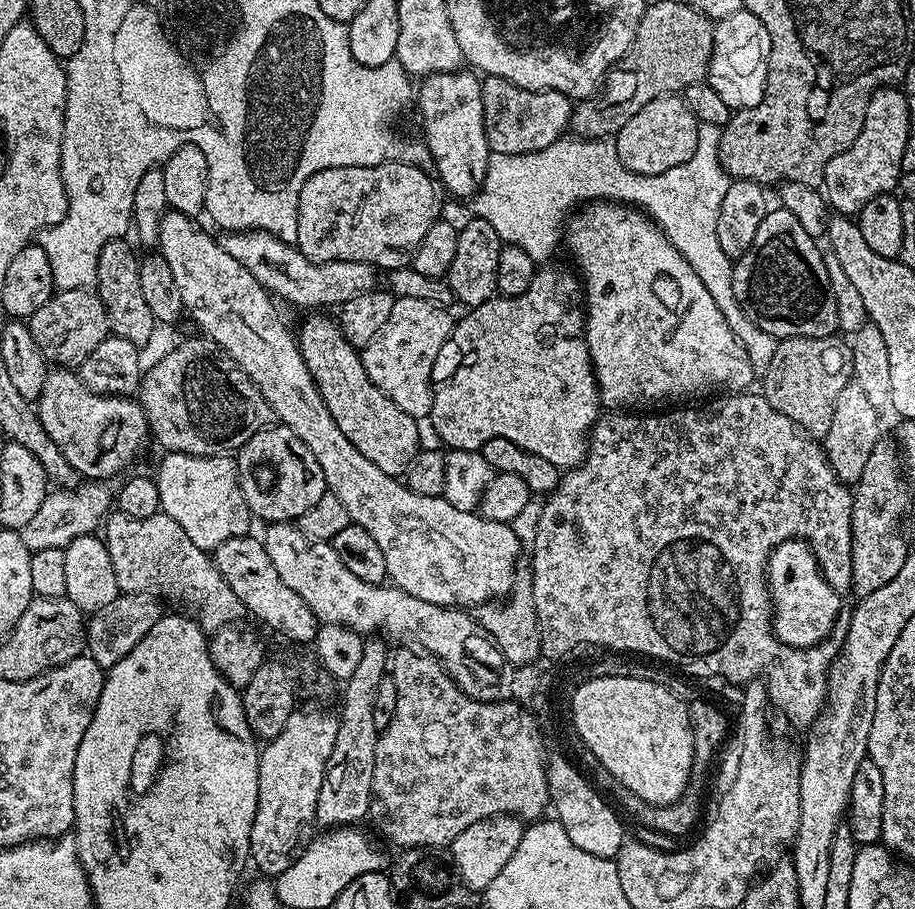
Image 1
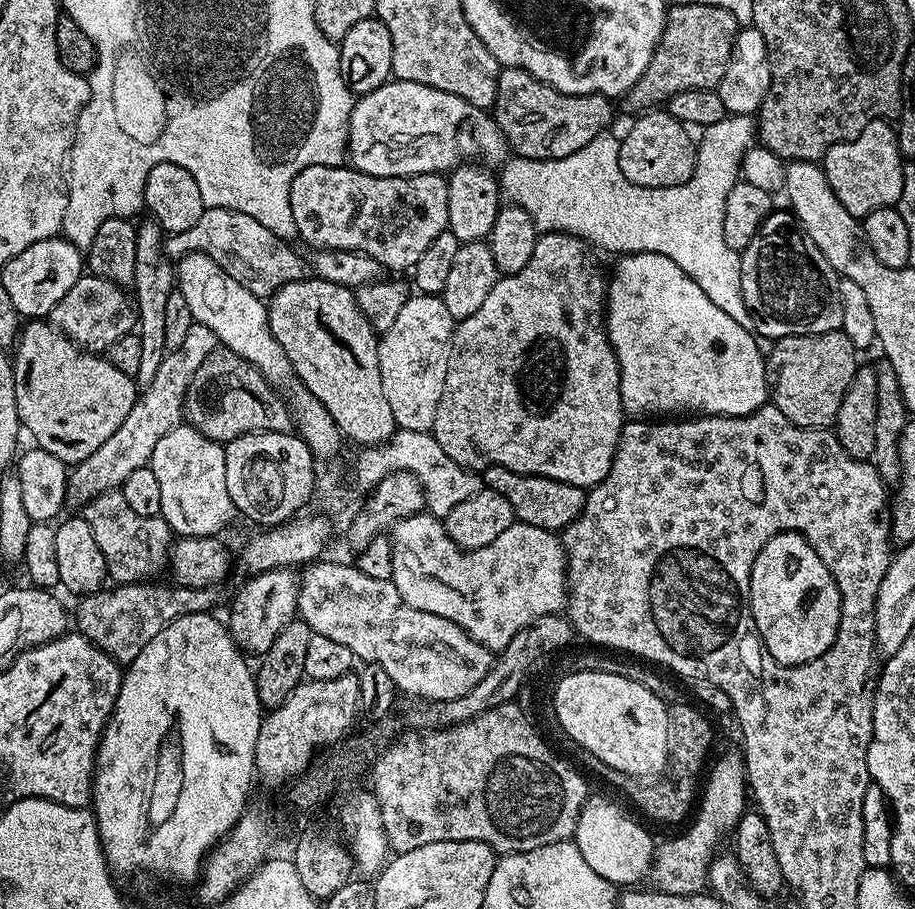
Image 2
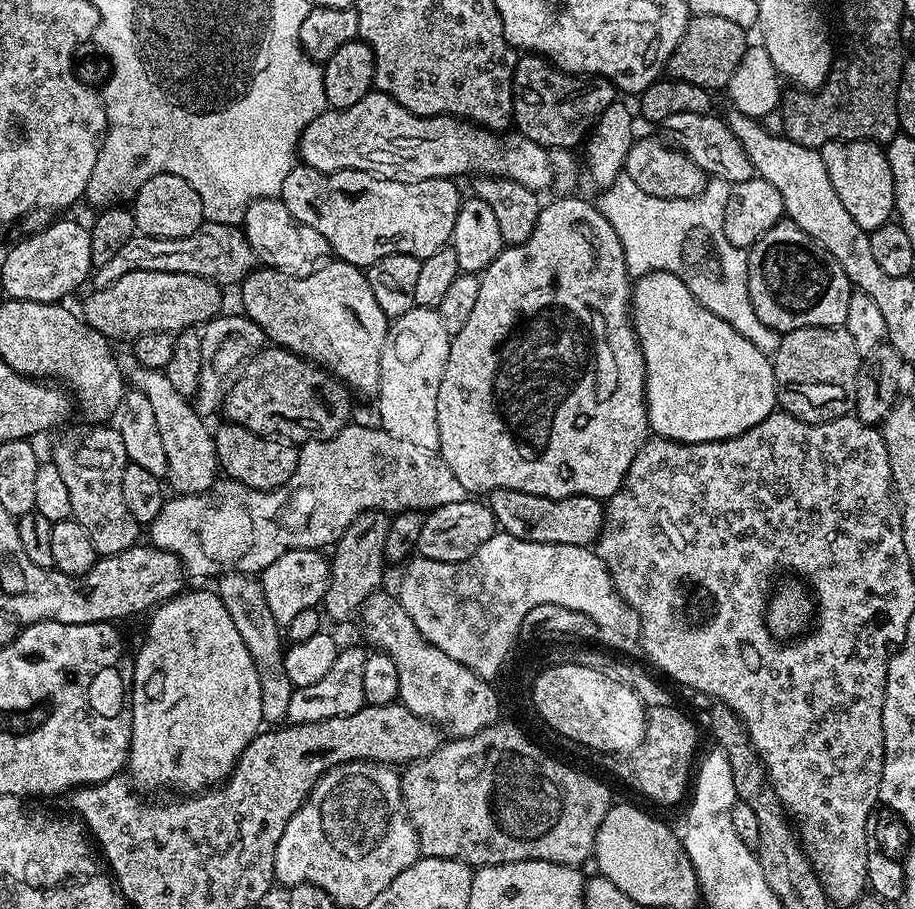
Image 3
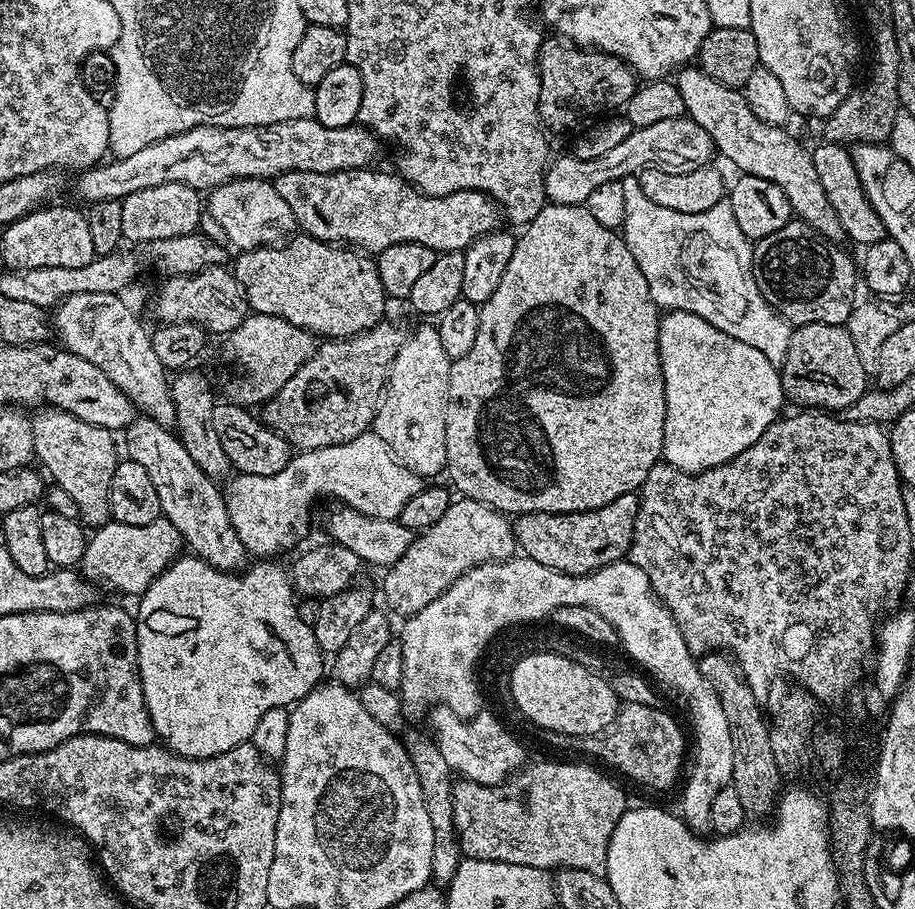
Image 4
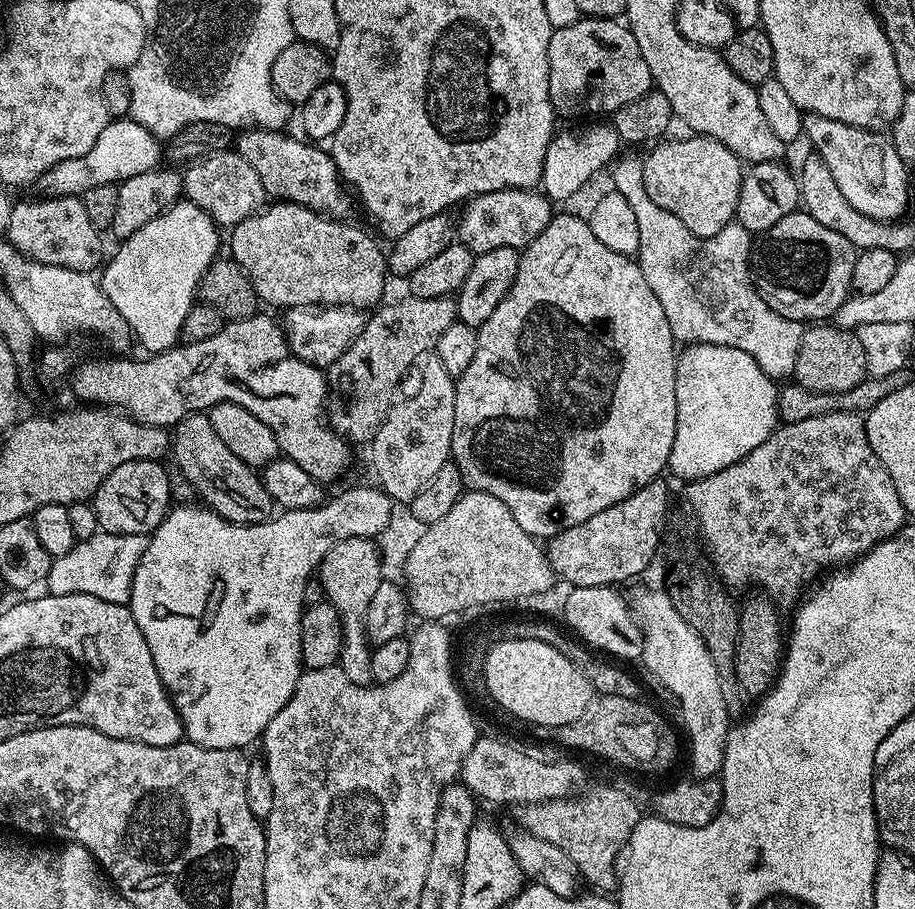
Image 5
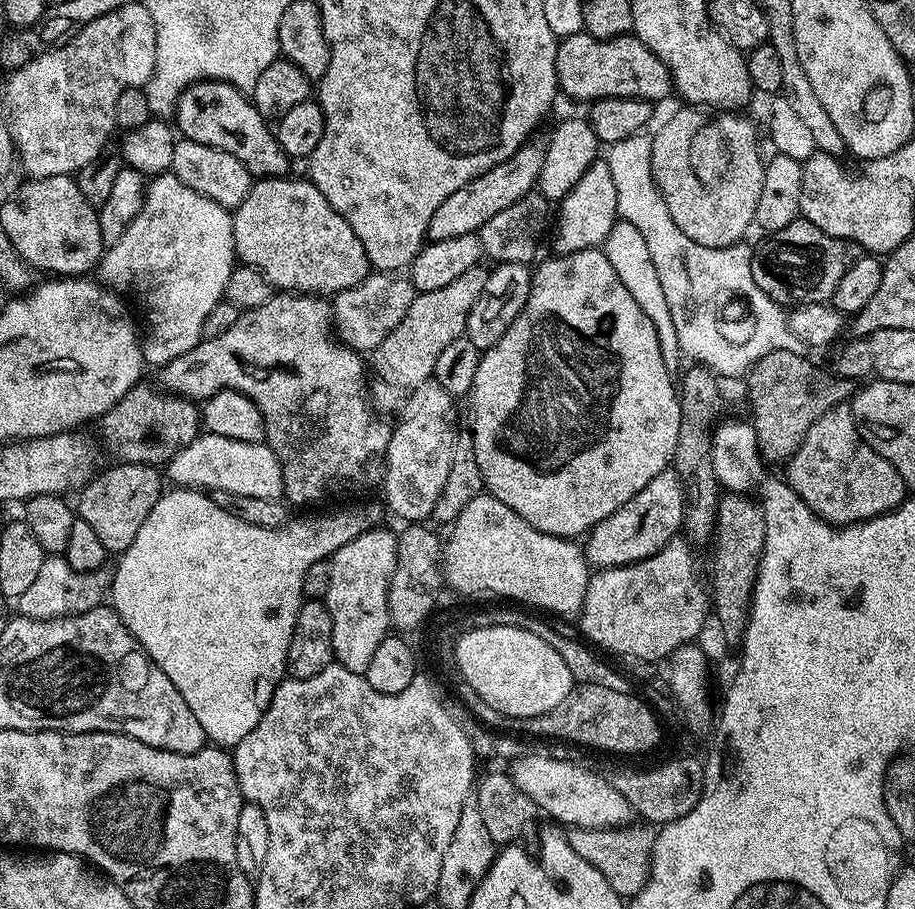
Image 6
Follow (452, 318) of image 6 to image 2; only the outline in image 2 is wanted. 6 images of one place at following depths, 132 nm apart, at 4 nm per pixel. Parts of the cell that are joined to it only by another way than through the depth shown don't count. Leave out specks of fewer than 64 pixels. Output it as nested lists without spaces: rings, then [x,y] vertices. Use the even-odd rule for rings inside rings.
[[[223,346],[217,347],[198,366],[198,374],[184,396],[184,415],[187,423],[206,438],[227,442],[247,432],[292,432],[294,421],[284,398],[272,387],[260,371],[238,354]]]

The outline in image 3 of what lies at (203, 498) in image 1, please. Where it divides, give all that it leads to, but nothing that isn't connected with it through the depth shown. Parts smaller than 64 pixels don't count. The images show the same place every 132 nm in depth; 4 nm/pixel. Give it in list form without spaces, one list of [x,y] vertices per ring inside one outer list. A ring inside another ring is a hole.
[[[131,354],[121,355],[118,361],[127,383],[133,389],[144,392],[146,398],[150,398],[150,406],[154,406],[154,418],[158,422],[158,434],[162,434],[162,446],[166,449],[166,462],[168,463],[166,480],[170,488],[170,483],[172,483],[173,489],[171,488],[171,491],[176,494],[199,494],[211,488],[218,479],[216,441],[214,439],[213,429],[211,427],[208,429],[204,425],[207,424],[205,417],[196,411],[187,397],[178,394],[178,390],[174,390],[170,378],[166,378],[166,374],[161,369],[139,367],[136,363],[136,357]]]

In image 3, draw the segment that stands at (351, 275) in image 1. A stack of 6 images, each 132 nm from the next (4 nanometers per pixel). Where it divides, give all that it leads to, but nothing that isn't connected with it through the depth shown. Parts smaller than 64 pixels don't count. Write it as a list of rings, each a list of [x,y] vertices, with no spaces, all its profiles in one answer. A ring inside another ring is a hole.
[[[203,223],[194,234],[186,238],[154,238],[153,236],[132,236],[110,262],[102,262],[95,269],[94,282],[96,288],[110,286],[110,282],[118,282],[122,274],[130,274],[130,270],[162,270],[178,274],[194,274],[207,280],[213,280],[221,286],[239,285],[240,281],[257,267],[258,261],[243,231],[235,224]]]

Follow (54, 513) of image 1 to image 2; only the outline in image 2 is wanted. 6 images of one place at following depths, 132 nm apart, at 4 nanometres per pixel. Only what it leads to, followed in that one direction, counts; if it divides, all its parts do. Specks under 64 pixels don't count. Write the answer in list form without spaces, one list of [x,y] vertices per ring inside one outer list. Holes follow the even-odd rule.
[[[193,322],[182,346],[165,353],[154,378],[137,395],[134,406],[125,421],[118,426],[118,430],[114,430],[114,434],[110,434],[110,438],[106,438],[106,442],[102,442],[102,446],[98,446],[98,450],[90,454],[90,458],[69,471],[66,497],[69,505],[83,506],[89,504],[95,496],[101,496],[103,492],[119,490],[126,478],[134,474],[134,470],[151,465],[158,438],[162,438],[162,434],[170,434],[170,430],[185,419],[184,396],[188,393],[194,374],[198,374],[198,366],[202,366],[202,362],[206,362],[208,355],[215,352],[217,347],[214,330],[210,330],[210,326]]]

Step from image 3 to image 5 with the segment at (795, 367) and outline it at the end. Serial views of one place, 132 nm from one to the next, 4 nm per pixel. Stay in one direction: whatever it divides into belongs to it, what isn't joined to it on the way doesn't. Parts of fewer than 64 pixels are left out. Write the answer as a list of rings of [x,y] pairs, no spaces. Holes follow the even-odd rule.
[[[820,322],[804,329],[798,348],[798,362],[794,373],[795,383],[811,392],[841,392],[858,386],[868,375],[866,353],[858,343],[855,331]]]

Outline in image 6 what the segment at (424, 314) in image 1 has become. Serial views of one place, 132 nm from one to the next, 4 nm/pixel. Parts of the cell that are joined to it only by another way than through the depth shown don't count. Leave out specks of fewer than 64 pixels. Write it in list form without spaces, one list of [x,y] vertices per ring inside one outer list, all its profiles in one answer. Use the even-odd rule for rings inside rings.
[[[434,382],[423,384],[410,398],[404,421],[393,427],[392,437],[384,455],[384,500],[387,511],[403,522],[424,522],[431,517],[450,475],[450,454],[454,454],[457,401]]]

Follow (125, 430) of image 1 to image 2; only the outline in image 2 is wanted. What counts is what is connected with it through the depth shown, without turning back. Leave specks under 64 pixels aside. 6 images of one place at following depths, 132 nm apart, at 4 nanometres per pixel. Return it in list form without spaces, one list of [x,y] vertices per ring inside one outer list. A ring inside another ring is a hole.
[[[32,318],[21,327],[20,335],[14,345],[14,390],[18,418],[23,431],[33,436],[35,447],[54,454],[64,464],[75,466],[81,464],[114,430],[118,430],[134,406],[138,385],[133,377],[122,374],[118,366],[108,361],[107,355],[79,348],[70,337],[62,334],[44,318]]]

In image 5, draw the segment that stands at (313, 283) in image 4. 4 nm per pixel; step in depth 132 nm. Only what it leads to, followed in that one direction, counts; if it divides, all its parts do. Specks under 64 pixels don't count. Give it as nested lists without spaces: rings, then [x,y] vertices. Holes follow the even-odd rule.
[[[272,202],[255,216],[238,222],[231,229],[226,244],[232,247],[231,259],[239,264],[254,286],[257,297],[268,304],[277,304],[280,310],[309,306],[343,306],[372,310],[385,299],[386,252],[376,245],[377,237],[371,231],[363,232],[343,219],[323,216],[301,204]]]

